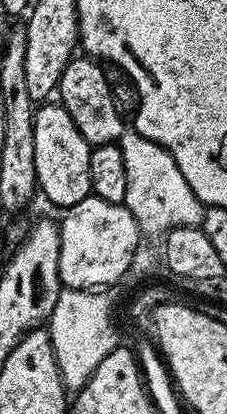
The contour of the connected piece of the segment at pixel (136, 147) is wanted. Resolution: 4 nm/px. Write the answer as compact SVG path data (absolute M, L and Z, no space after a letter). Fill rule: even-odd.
M126 130L118 141L122 150L122 158L126 161L126 198L124 207L134 214L141 233L167 233L169 228L195 228L204 217L205 205L190 190L186 178L182 178L182 170L178 170L178 162L158 142L150 142L142 134L134 130Z

